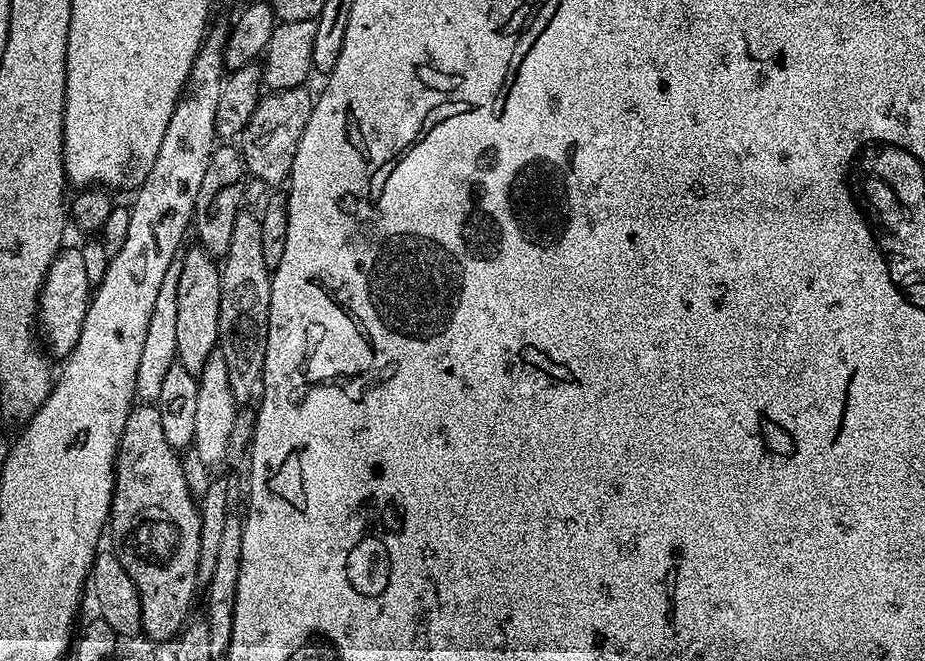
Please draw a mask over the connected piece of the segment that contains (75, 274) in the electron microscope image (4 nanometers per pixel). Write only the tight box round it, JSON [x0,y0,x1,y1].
[38,247,94,358]

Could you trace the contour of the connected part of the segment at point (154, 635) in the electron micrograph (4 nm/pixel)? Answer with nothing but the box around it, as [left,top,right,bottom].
[110,402,200,642]

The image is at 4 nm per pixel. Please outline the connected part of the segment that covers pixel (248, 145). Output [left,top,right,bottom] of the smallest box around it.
[240,86,315,186]

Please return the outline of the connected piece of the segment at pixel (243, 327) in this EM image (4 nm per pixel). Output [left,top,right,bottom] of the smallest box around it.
[218,211,272,403]

